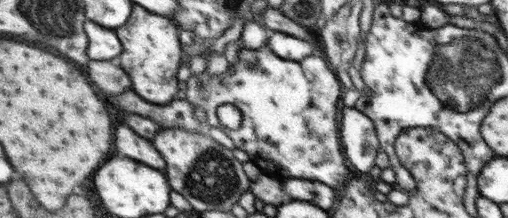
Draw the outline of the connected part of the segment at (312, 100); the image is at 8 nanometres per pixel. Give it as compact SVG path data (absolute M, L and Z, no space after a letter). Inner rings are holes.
M267 44L258 49L239 50L238 62L220 76L209 76L202 73L207 84L208 101L204 101L204 111L209 127L221 128L234 142L238 149L243 149L249 156L249 161L258 166L261 174L274 179L286 178L308 179L319 181L338 189L346 181L346 157L342 153L340 135L338 135L338 101L340 101L340 81L334 71L328 69L322 57L310 54L301 60L287 60L278 56ZM224 104L232 104L242 112L242 125L238 129L222 127L216 110Z

